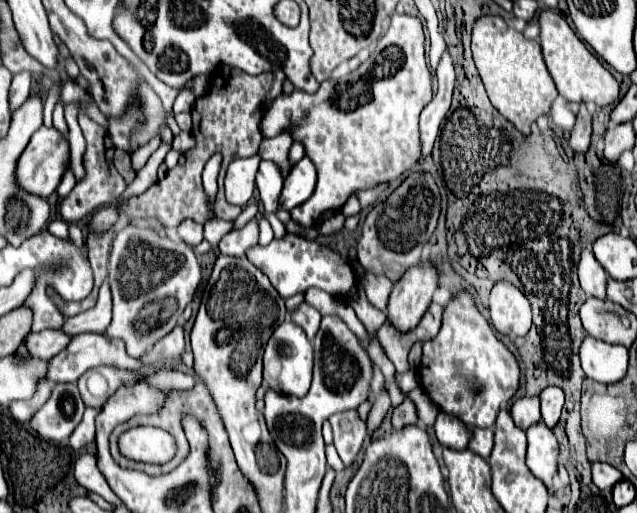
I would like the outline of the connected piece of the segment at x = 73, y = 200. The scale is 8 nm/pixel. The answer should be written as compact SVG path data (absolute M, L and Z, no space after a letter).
M92 118L86 120L86 128L82 128L84 138L86 138L86 154L84 154L84 166L86 166L86 178L82 182L78 182L74 186L74 190L62 200L60 204L60 214L66 222L78 222L90 214L94 214L94 210L98 210L100 206L108 206L112 200L116 200L124 190L126 184L122 180L122 176L118 174L118 170L114 168L114 144L112 138L108 134L106 128L102 128L100 124L96 124Z

